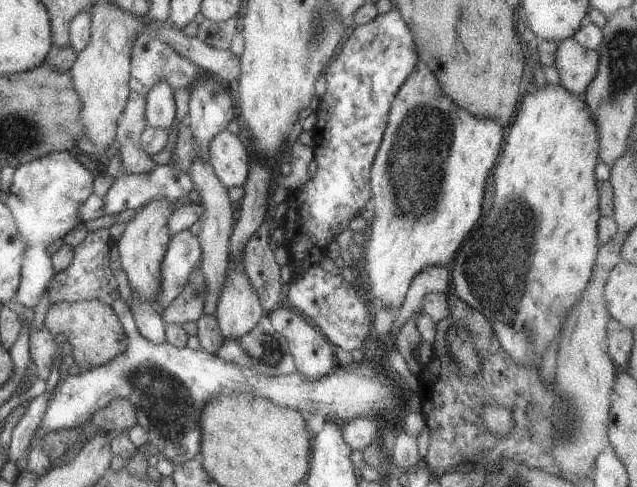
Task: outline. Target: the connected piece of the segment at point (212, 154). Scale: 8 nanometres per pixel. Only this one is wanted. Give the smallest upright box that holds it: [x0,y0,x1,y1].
[208,129,250,188]

